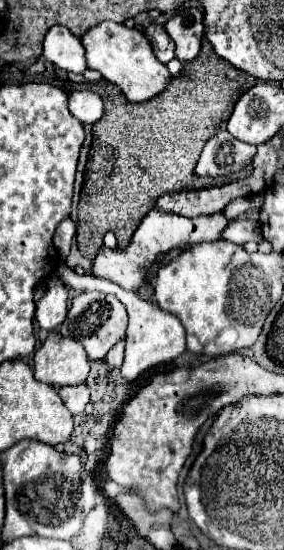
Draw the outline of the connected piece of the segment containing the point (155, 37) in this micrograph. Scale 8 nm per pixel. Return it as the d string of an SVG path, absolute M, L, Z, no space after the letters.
M149 25L145 29L145 35L149 37L149 41L153 43L153 51L157 55L157 59L161 63L169 63L173 57L175 57L175 43L173 39L167 35L167 31L163 29L163 25Z

